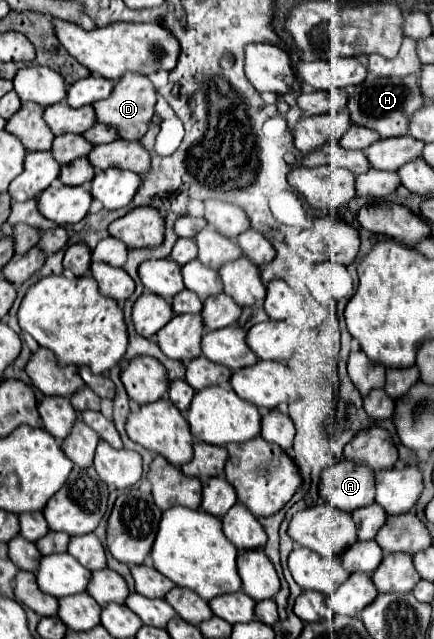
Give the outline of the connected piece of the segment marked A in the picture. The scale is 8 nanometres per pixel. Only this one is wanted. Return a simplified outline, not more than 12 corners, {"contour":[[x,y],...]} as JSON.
{"contour":[[338,461],[320,495],[346,513],[374,503],[374,471]]}

